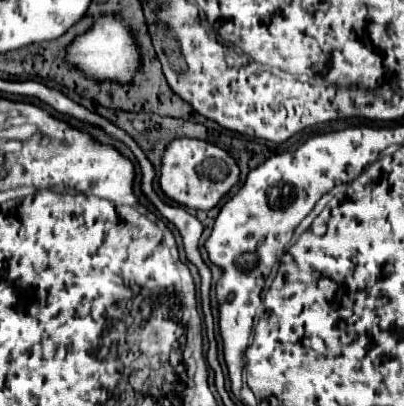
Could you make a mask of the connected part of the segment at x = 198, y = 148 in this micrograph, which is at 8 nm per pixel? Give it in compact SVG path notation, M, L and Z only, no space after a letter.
M180 137L170 141L162 153L162 173L158 185L164 195L188 209L212 209L236 183L238 183L238 165L236 161L220 147L202 141Z

